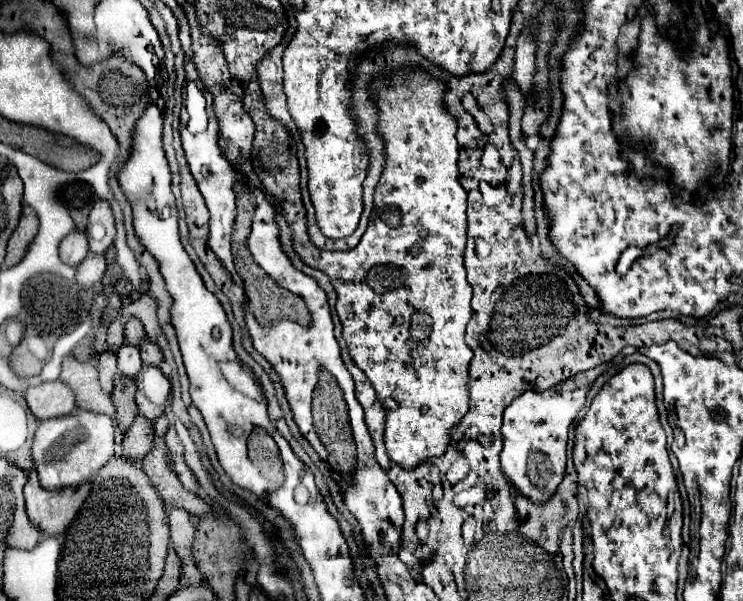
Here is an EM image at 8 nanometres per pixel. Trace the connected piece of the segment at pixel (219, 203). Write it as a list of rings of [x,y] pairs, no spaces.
[[[210,115],[210,125],[206,127],[206,131],[194,135],[186,129],[186,125],[182,125],[180,131],[182,131],[182,145],[186,151],[190,171],[194,175],[198,189],[206,199],[206,207],[212,215],[210,217],[210,239],[208,239],[208,243],[210,243],[212,251],[216,253],[216,257],[224,263],[224,267],[234,271],[234,261],[232,261],[232,253],[230,253],[230,233],[232,233],[234,209],[236,209],[236,203],[234,203],[234,167],[232,167],[232,163],[228,163],[222,147],[218,145],[218,137],[220,137],[218,129],[220,127],[218,127],[216,115]]]

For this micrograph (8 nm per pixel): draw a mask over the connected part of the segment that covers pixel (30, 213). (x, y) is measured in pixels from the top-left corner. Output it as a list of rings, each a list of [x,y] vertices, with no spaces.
[[[24,205],[22,209],[22,217],[20,217],[20,223],[16,227],[16,231],[12,233],[10,241],[8,241],[8,251],[6,251],[6,265],[12,267],[16,263],[20,263],[20,259],[24,257],[30,241],[36,237],[38,233],[38,217],[36,217],[36,211],[28,205]]]

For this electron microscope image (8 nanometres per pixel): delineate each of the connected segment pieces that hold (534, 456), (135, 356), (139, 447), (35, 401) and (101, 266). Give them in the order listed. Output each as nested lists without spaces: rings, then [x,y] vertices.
[[[596,367],[556,383],[546,391],[526,391],[506,407],[502,425],[504,449],[500,453],[502,471],[514,483],[514,487],[534,503],[548,501],[562,483],[566,471],[568,427],[584,407],[588,389],[600,373],[602,367]]]
[[[124,343],[120,349],[118,349],[118,369],[122,375],[126,377],[136,377],[142,369],[142,359],[140,359],[140,349],[136,345],[130,345],[130,343]]]
[[[138,415],[122,441],[122,457],[130,461],[140,461],[152,449],[154,441],[154,425],[150,419]]]
[[[46,381],[26,391],[26,403],[38,419],[52,419],[74,413],[76,399],[64,381]]]
[[[88,255],[80,265],[78,265],[78,271],[76,271],[76,281],[82,285],[82,287],[92,287],[94,283],[98,283],[102,279],[106,271],[106,259],[104,255]]]

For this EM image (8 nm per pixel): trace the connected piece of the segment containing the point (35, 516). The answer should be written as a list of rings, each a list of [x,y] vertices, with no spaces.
[[[32,469],[28,483],[24,487],[26,511],[34,525],[38,525],[46,535],[62,533],[68,523],[78,513],[80,505],[90,493],[90,483],[80,487],[66,487],[60,491],[48,491],[40,487],[38,473]]]

